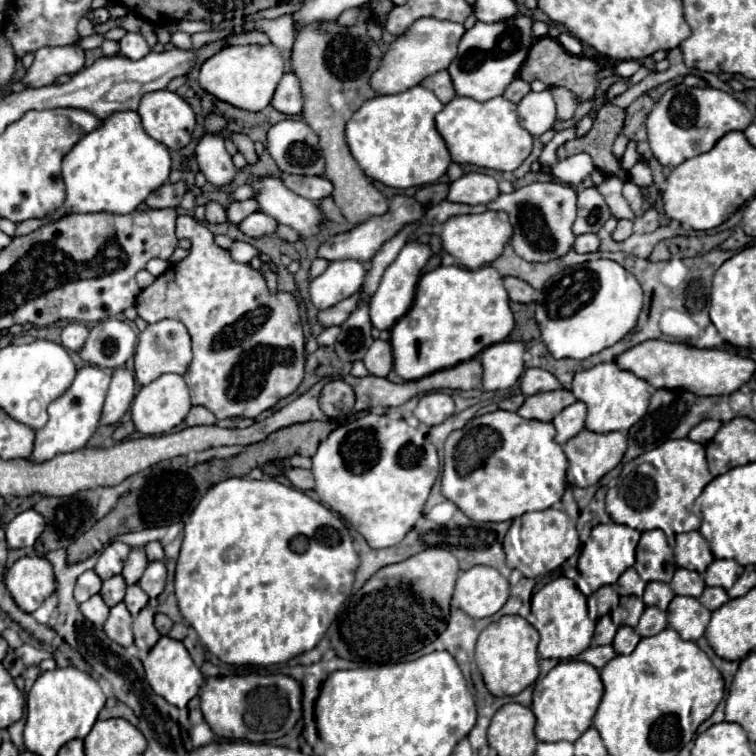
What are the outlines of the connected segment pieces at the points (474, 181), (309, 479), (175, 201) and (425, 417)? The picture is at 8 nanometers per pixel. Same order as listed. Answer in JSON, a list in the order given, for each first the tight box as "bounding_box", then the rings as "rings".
[{"bounding_box":[446,173,500,205],"rings":[[[468,173],[450,183],[446,199],[452,203],[466,203],[466,205],[478,205],[478,203],[488,205],[488,201],[494,201],[498,195],[500,191],[494,177],[482,173]]]},{"bounding_box":[286,469,314,491],"rings":[[[290,469],[286,477],[290,479],[290,483],[292,483],[296,489],[302,489],[302,491],[314,489],[314,477],[312,477],[312,473],[306,471],[306,469]]]},{"bounding_box":[146,183,188,209],"rings":[[[164,183],[160,189],[152,191],[146,197],[146,205],[148,209],[164,209],[164,207],[178,207],[182,201],[182,195],[188,191],[188,187],[184,183]]]},{"bounding_box":[414,393,454,425],"rings":[[[426,393],[420,401],[418,407],[414,409],[414,417],[424,423],[424,425],[438,425],[442,423],[446,417],[450,417],[454,413],[454,401],[450,395],[446,393]]]}]

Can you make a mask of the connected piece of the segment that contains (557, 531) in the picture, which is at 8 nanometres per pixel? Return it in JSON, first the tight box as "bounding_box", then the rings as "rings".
{"bounding_box":[502,509,580,579],"rings":[[[544,509],[544,511],[524,513],[524,517],[514,519],[502,545],[506,551],[508,567],[518,569],[524,577],[532,579],[532,577],[546,575],[546,573],[554,571],[568,557],[572,557],[580,547],[580,539],[578,539],[572,519],[564,511]]]}

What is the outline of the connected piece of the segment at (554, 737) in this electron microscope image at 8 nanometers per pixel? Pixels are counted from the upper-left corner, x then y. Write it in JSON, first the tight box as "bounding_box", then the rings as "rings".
{"bounding_box":[532,661,604,741],"rings":[[[562,661],[544,679],[534,685],[532,711],[536,715],[536,739],[538,741],[576,741],[590,725],[592,717],[602,701],[604,689],[598,669],[584,661]]]}

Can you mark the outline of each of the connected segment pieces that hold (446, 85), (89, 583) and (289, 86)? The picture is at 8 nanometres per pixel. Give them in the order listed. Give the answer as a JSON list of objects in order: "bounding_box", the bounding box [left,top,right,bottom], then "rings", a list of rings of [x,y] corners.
[{"bounding_box":[420,71,456,103],"rings":[[[438,71],[434,75],[428,75],[420,85],[426,87],[426,89],[430,89],[442,103],[448,103],[450,99],[456,97],[456,93],[452,89],[452,81],[450,81],[450,77],[448,77],[446,71]]]},{"bounding_box":[74,571,102,603],"rings":[[[86,571],[78,577],[76,581],[76,589],[74,589],[74,599],[76,603],[84,603],[86,599],[90,599],[92,595],[100,593],[100,587],[102,587],[102,581],[100,577],[96,577],[94,571]]]},{"bounding_box":[272,73,302,115],"rings":[[[286,73],[274,93],[272,107],[286,115],[298,115],[302,111],[302,97],[300,97],[300,83],[296,81],[294,73]]]}]

